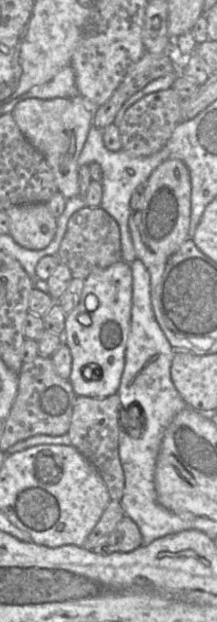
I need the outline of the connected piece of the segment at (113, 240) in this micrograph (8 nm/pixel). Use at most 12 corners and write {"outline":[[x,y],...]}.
{"outline":[[101,206],[68,220],[57,256],[73,277],[121,261],[118,223]]}

